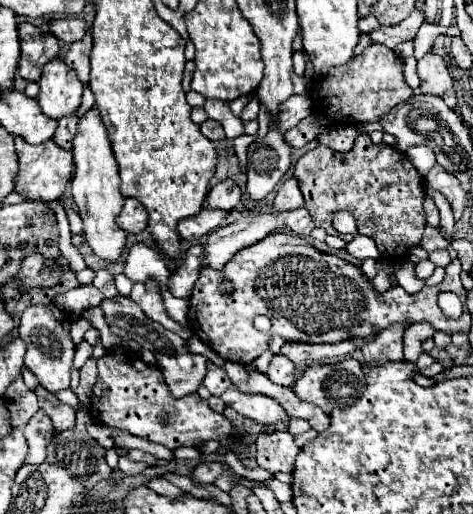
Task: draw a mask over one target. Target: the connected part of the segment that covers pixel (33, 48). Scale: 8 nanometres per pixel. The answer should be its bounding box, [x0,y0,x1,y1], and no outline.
[18,23,58,81]

